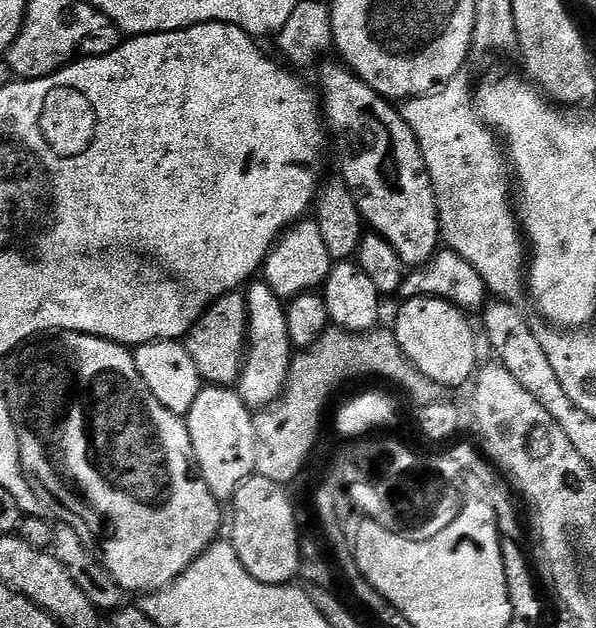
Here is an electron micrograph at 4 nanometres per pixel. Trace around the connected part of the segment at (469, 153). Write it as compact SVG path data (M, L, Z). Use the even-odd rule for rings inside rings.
M466 72L458 73L429 93L406 98L402 102L401 112L425 159L439 212L442 244L461 255L465 263L473 263L477 275L485 279L488 294L519 303L525 297L525 238L513 208L513 181L509 176L509 162L504 146L497 140L496 134L483 124L473 104L473 81L471 85L467 76Z

